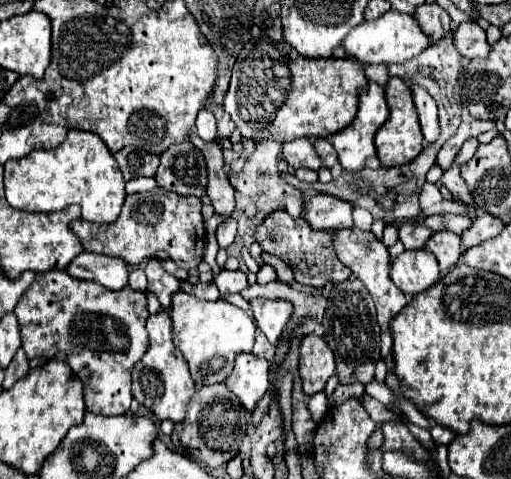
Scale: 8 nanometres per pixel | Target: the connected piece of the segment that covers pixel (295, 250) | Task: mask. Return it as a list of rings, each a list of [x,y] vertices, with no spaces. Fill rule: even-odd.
[[[274,211],[270,217],[266,217],[266,221],[262,225],[258,225],[258,243],[262,245],[262,249],[270,255],[280,257],[284,263],[290,265],[294,279],[300,285],[312,285],[312,287],[324,287],[324,283],[328,279],[340,283],[346,281],[352,271],[342,265],[338,261],[338,257],[334,255],[334,247],[332,247],[332,233],[334,231],[314,231],[306,219],[292,219],[286,211]]]

